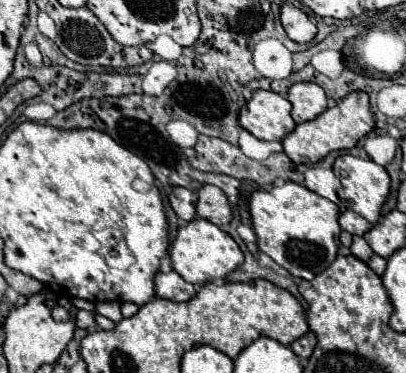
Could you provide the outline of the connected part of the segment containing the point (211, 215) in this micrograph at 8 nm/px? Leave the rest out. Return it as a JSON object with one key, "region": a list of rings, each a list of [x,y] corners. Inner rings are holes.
{"region":[[[203,186],[199,190],[197,214],[219,228],[225,228],[231,222],[231,208],[225,194],[217,186]]]}

